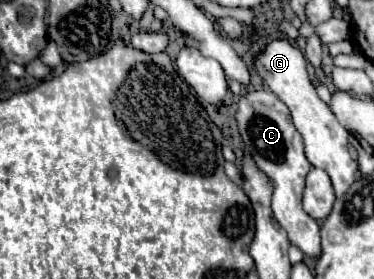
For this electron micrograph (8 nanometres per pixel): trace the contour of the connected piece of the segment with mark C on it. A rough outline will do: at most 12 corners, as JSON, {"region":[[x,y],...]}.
{"region":[[267,88],[235,112],[241,140],[273,184],[273,214],[307,258],[319,224],[303,210],[303,154],[289,108]]}

